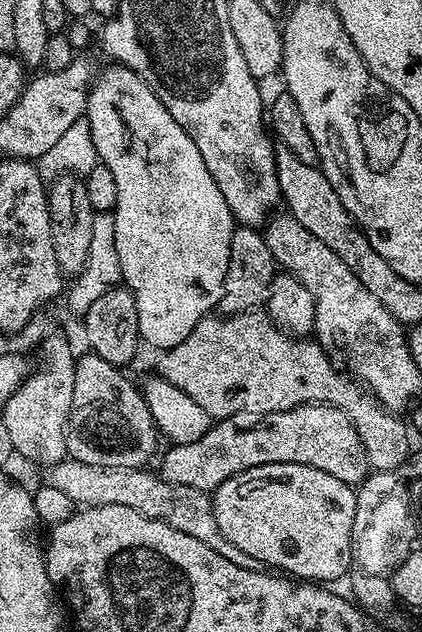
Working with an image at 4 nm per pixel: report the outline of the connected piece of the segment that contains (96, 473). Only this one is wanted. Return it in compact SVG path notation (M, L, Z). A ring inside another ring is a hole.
M66 457L45 471L44 482L67 493L67 497L71 497L71 501L78 508L127 505L127 509L135 509L148 519L163 521L171 525L171 529L179 529L179 533L187 533L187 537L199 537L203 545L211 545L215 553L227 557L227 561L235 561L235 565L243 565L243 569L262 570L263 564L256 557L243 553L243 549L235 549L235 545L231 545L231 541L223 537L219 529L219 521L215 519L213 512L213 500L206 492L191 485L177 485L161 478L156 470L149 470L145 467L87 465L83 461Z

